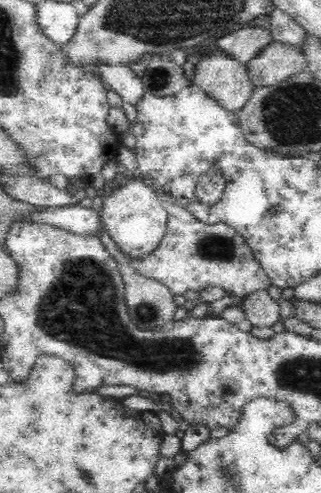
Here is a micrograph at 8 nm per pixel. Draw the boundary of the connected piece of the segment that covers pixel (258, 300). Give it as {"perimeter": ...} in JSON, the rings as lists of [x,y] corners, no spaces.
{"perimeter":[[[259,290],[241,298],[241,307],[252,327],[271,327],[280,321],[279,303],[267,290]]]}

